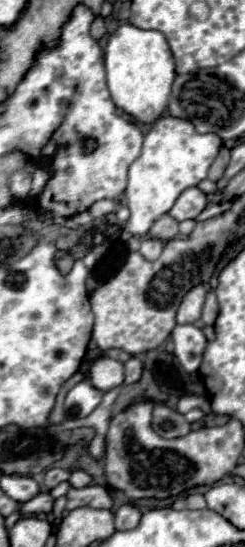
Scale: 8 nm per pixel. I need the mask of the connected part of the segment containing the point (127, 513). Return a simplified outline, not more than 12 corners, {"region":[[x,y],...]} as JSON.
{"region":[[123,505],[115,513],[117,531],[135,529],[141,513],[133,505]]}

